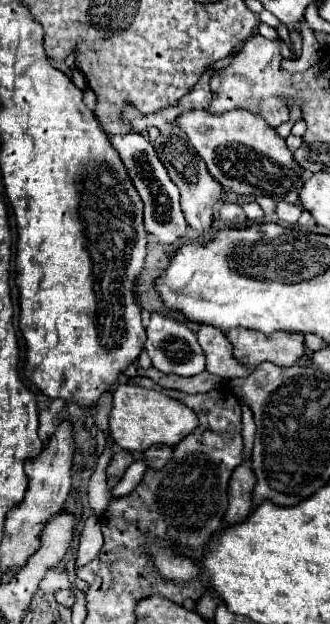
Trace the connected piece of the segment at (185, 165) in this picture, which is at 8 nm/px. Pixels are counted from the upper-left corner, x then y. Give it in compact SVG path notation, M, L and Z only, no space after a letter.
M202 75L200 81L194 85L194 89L174 107L166 107L162 111L156 111L156 113L148 113L148 115L142 115L134 105L132 107L126 107L122 111L122 117L132 125L132 129L140 131L140 129L146 129L146 125L156 125L160 129L160 137L154 141L154 147L158 149L158 157L162 157L162 163L166 165L168 173L170 173L170 179L176 183L176 187L180 189L180 201L182 201L182 211L184 211L184 217L186 217L186 223L198 231L200 235L204 233L210 233L212 231L212 223L214 223L214 209L216 205L222 205L226 201L226 189L210 175L208 167L204 165L202 157L194 151L194 147L188 143L188 137L182 129L174 127L172 125L172 119L186 111L186 109L206 109L212 101L214 93L210 89L210 77L208 75Z

